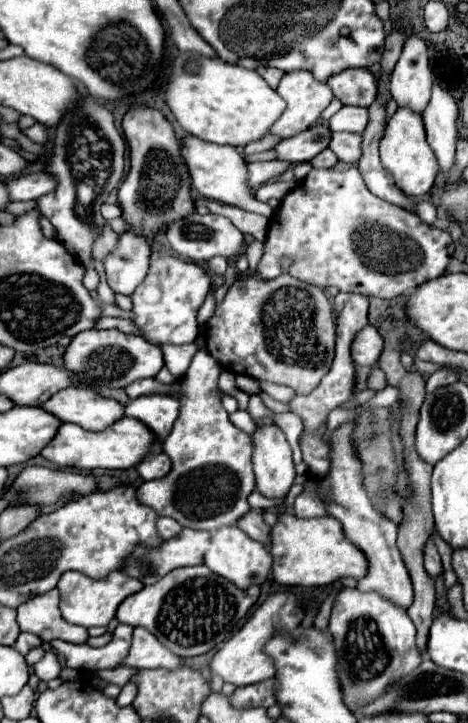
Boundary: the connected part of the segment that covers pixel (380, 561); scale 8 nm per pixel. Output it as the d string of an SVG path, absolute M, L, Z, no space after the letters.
M352 422L342 424L332 434L332 468L328 478L320 484L320 496L326 502L328 514L332 518L338 518L344 526L346 536L366 554L368 558L368 574L358 580L360 592L378 592L382 598L390 600L396 606L408 608L412 604L412 582L408 576L408 570L400 558L400 552L396 548L396 534L398 526L380 514L372 510L370 500L366 496L366 490L362 486L362 470L358 466L358 458L354 458L354 448L350 446L350 430Z

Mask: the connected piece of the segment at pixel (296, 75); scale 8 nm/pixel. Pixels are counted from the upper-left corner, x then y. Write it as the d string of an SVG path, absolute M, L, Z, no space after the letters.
M294 70L294 72L286 72L282 82L278 84L276 92L286 100L286 110L284 114L278 118L278 122L270 128L270 134L276 134L280 138L290 138L294 134L300 134L304 130L308 130L324 112L324 108L330 104L330 100L334 98L330 86L326 82L320 82L312 76L312 72L308 70Z

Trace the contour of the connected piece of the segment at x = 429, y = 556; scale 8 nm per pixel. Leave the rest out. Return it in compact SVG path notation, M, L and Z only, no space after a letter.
M432 538L426 542L426 550L424 550L424 568L432 578L442 576L442 564L440 564L440 556L436 552L436 546L432 542Z

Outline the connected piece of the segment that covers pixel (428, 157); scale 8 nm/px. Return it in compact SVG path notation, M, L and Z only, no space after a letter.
M396 110L396 114L390 118L386 132L380 140L380 160L382 160L384 170L392 174L394 184L408 198L418 198L418 196L428 194L438 174L438 162L436 162L434 150L426 142L422 118L410 114L410 110Z

